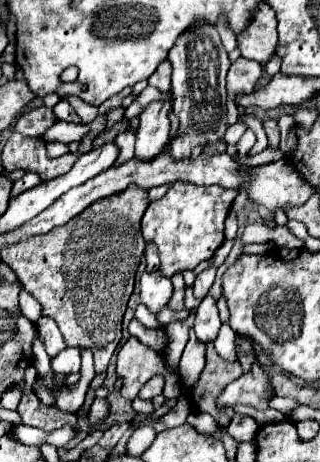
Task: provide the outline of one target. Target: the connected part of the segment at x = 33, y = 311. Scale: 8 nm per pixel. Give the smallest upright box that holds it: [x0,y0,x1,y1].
[19,281,42,323]

